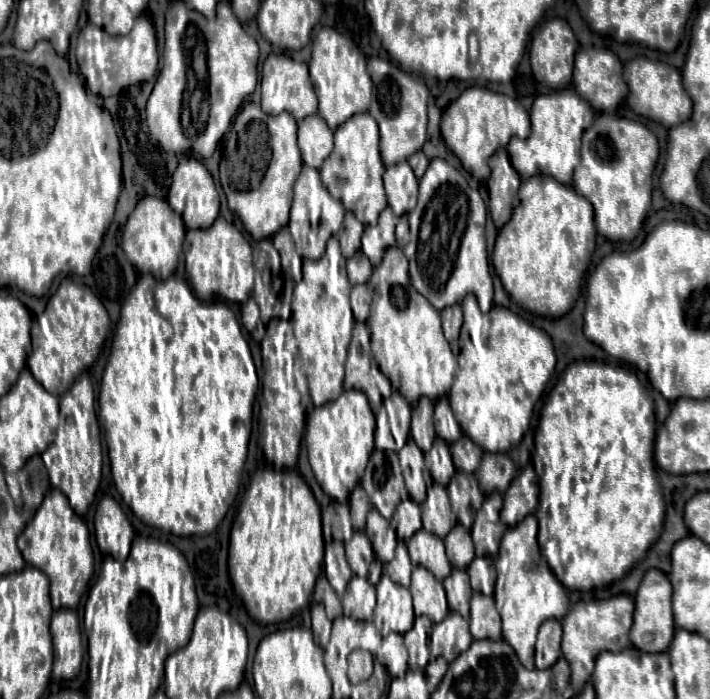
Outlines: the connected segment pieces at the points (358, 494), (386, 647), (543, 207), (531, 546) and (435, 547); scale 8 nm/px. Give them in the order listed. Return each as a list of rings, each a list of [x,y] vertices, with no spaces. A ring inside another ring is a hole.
[[[358,485],[350,495],[350,515],[352,515],[352,527],[356,531],[362,531],[366,527],[366,515],[370,511],[370,503],[362,487]]]
[[[390,633],[384,637],[378,659],[392,677],[404,677],[408,669],[408,651],[400,633]]]
[[[546,175],[524,179],[518,191],[518,201],[510,221],[498,233],[492,251],[494,271],[506,293],[518,305],[544,317],[562,317],[570,311],[580,293],[580,281],[596,247],[593,206],[572,187]],[[562,217],[568,223],[566,227],[562,227]],[[566,231],[570,239],[566,239]]]
[[[534,515],[527,516],[518,527],[508,527],[500,541],[495,561],[497,579],[494,600],[502,617],[502,637],[514,647],[518,661],[526,669],[534,669],[534,639],[538,627],[546,619],[562,619],[570,605],[562,583],[558,583],[558,579],[552,575],[548,563],[540,553],[537,536],[538,521]]]
[[[418,531],[412,535],[412,539],[406,543],[410,559],[414,565],[422,565],[428,571],[434,573],[438,581],[442,581],[446,575],[450,575],[452,565],[444,553],[444,543],[436,535],[428,531]]]

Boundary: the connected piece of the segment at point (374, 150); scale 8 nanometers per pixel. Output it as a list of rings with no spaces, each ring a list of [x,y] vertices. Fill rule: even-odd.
[[[370,113],[352,115],[342,127],[334,131],[334,151],[320,167],[324,187],[334,199],[344,203],[346,211],[352,211],[364,225],[376,225],[378,215],[386,209],[386,193],[382,185],[384,163],[380,157],[380,131]]]

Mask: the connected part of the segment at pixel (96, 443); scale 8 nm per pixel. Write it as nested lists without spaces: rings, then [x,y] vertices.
[[[84,375],[80,377],[66,395],[59,399],[59,420],[56,439],[54,439],[54,449],[58,453],[58,459],[50,459],[50,479],[56,489],[60,489],[68,501],[70,507],[78,513],[84,515],[94,501],[100,477],[102,477],[102,447],[100,447],[100,431],[98,431],[98,421],[96,421],[96,411],[94,411],[94,391],[90,385],[90,379]]]

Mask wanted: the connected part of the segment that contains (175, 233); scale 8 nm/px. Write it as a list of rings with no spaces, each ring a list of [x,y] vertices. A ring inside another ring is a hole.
[[[144,197],[138,201],[136,209],[130,213],[126,221],[126,227],[122,231],[122,247],[128,261],[140,273],[152,273],[156,279],[168,279],[178,265],[184,233],[186,233],[186,227],[182,223],[182,217],[170,209],[166,199]]]

